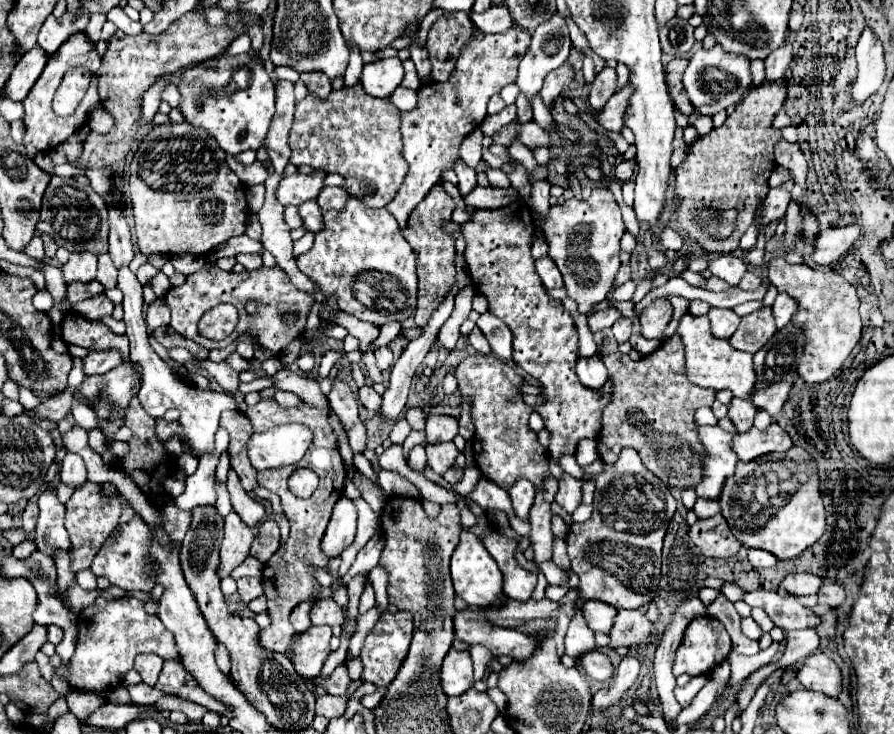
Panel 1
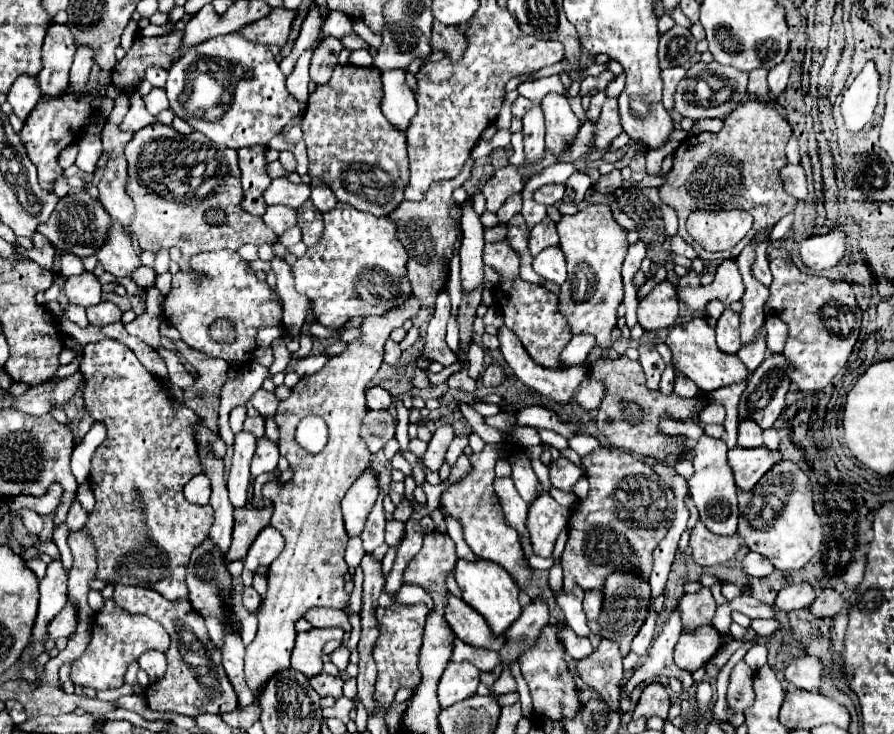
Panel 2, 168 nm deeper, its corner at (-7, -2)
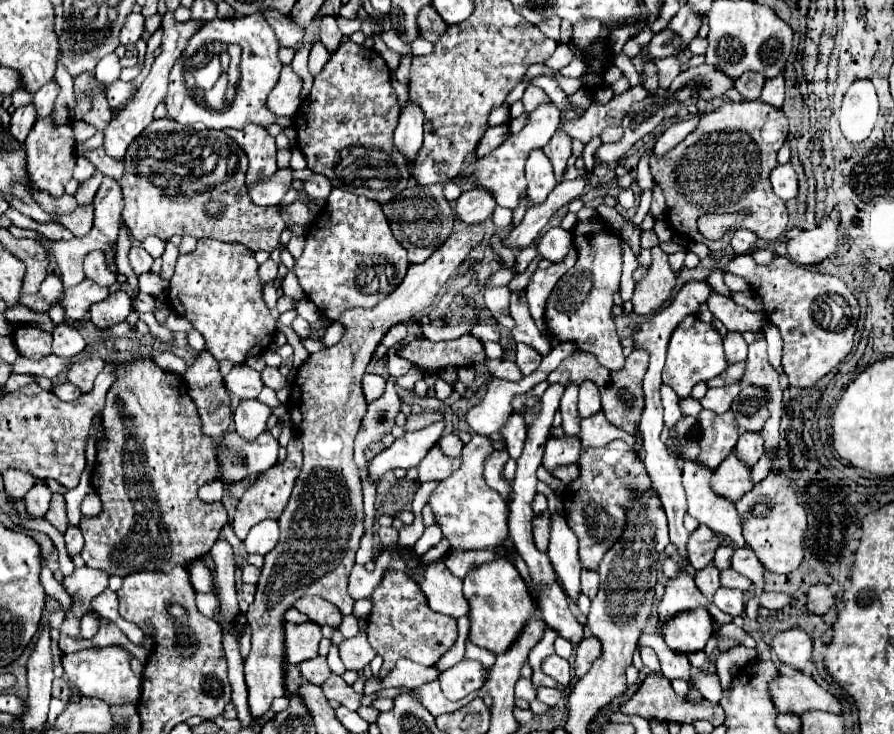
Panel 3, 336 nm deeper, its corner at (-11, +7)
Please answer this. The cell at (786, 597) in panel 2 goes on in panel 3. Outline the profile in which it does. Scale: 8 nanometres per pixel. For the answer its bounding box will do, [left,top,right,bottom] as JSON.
[760,593,792,609]

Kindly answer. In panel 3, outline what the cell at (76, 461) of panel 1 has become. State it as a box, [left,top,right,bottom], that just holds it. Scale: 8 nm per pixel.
[64,525,84,555]

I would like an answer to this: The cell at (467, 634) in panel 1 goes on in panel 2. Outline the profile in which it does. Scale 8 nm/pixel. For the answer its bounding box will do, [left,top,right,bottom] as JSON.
[444,594,504,650]

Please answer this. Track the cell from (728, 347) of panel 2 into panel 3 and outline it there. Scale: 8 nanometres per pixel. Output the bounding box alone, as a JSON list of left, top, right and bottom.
[724,331,748,363]

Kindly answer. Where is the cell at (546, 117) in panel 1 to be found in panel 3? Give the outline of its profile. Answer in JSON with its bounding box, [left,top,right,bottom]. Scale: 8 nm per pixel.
[456,187,496,225]

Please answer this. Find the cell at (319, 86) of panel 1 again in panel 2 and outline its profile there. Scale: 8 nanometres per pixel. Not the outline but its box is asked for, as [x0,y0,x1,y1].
[310,36,342,84]

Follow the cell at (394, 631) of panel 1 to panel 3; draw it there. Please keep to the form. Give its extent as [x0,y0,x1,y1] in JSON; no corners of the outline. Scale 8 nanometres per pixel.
[368,571,458,675]

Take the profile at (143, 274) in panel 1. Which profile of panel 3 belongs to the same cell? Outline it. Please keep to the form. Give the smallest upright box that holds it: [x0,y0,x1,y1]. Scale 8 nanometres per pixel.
[130,245,154,275]

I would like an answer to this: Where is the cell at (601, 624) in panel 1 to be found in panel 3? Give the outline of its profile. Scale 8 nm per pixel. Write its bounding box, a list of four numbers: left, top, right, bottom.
[582,569,598,599]

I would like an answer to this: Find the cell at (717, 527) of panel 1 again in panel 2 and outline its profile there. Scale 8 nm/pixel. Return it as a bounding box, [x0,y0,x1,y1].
[690,522,742,568]

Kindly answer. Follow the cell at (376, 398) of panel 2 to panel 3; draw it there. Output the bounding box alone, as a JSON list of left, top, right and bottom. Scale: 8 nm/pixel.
[362,373,386,403]

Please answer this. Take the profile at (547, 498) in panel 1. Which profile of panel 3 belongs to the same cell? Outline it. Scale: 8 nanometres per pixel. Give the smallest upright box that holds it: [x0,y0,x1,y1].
[532,515,550,551]

